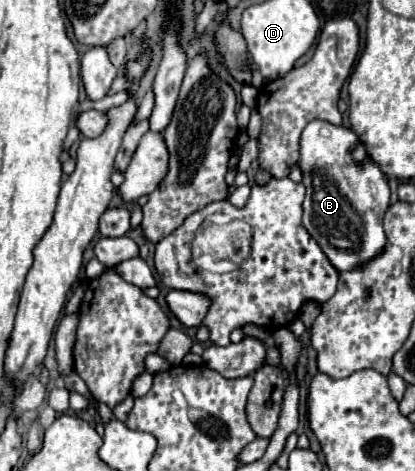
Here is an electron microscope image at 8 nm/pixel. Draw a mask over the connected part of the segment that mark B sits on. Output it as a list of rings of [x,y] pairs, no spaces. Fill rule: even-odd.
[[[320,119],[310,121],[300,137],[298,165],[306,187],[304,227],[336,271],[354,271],[376,259],[386,245],[382,217],[390,205],[390,189],[388,179],[376,163],[370,163],[354,131]]]

